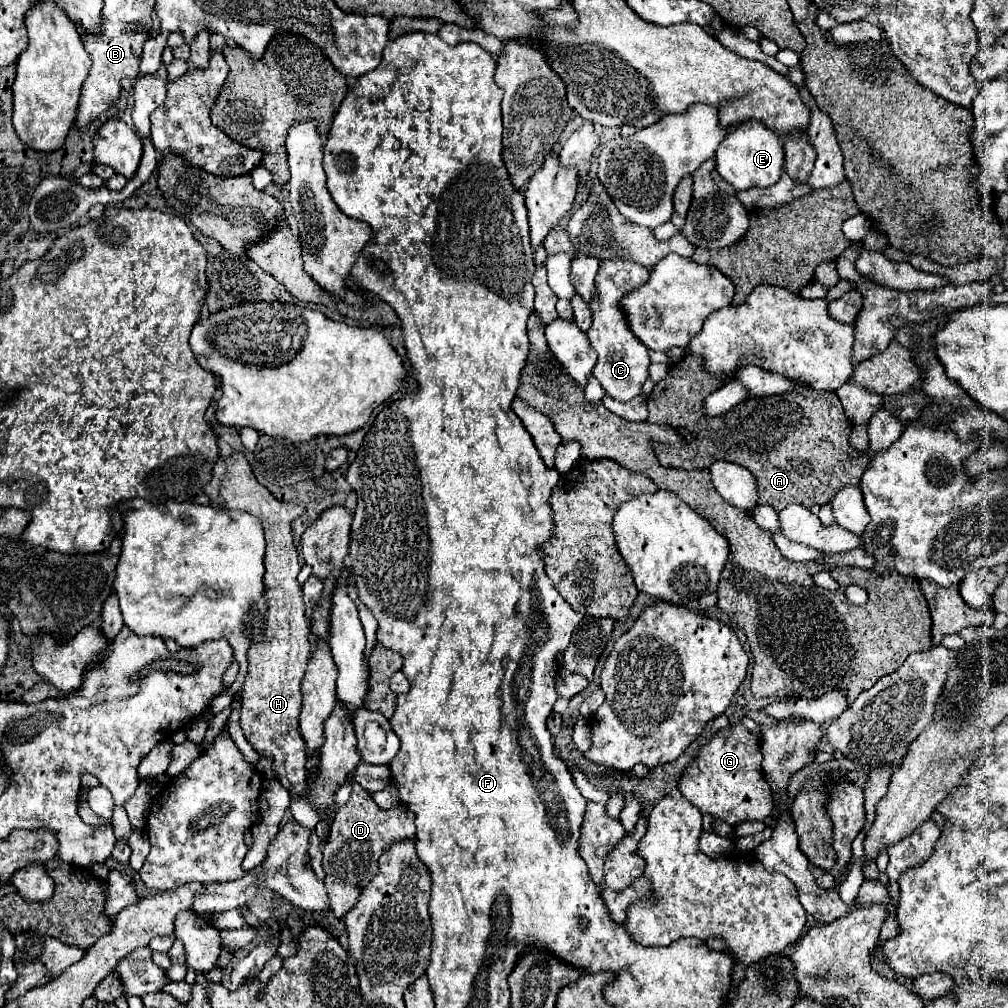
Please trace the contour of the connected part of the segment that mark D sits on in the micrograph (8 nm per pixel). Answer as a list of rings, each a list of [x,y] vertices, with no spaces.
[[[359,784],[353,786],[351,798],[343,808],[337,810],[335,820],[331,822],[327,844],[323,846],[325,888],[329,896],[329,910],[333,916],[341,918],[345,910],[353,908],[361,888],[369,884],[369,880],[373,880],[373,876],[377,874],[377,860],[385,844],[415,836],[413,820],[413,812],[409,812],[407,808],[399,806],[391,810],[381,810],[367,790],[363,790]]]

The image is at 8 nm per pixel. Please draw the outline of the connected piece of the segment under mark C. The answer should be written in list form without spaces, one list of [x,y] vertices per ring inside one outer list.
[[[629,260],[601,262],[595,278],[595,298],[589,304],[593,314],[593,324],[587,330],[587,338],[593,350],[599,354],[597,364],[593,368],[593,376],[601,382],[607,396],[619,402],[629,402],[631,398],[635,398],[641,392],[643,382],[649,378],[647,368],[651,362],[647,348],[645,344],[641,344],[641,340],[637,340],[637,336],[633,336],[633,332],[629,332],[629,322],[619,304],[625,298],[625,294],[633,292],[635,288],[641,288],[647,280],[649,280],[649,270],[635,262]]]

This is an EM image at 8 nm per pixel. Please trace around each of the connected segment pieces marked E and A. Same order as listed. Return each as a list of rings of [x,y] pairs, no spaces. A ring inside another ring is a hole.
[[[747,120],[723,138],[723,142],[717,148],[715,162],[719,176],[727,184],[731,184],[737,192],[749,188],[769,188],[783,174],[783,162],[785,162],[783,142],[771,130],[767,130],[765,124],[761,124],[759,120]]]
[[[685,356],[681,362],[669,366],[669,374],[665,380],[657,382],[651,396],[647,398],[649,416],[647,422],[667,424],[675,428],[685,444],[683,446],[663,446],[655,444],[655,454],[661,464],[671,468],[707,468],[713,464],[713,460],[727,460],[745,466],[757,480],[757,494],[759,504],[769,504],[777,512],[781,512],[789,504],[801,504],[805,508],[823,506],[827,504],[837,488],[851,484],[859,486],[863,472],[869,468],[871,456],[869,452],[857,452],[849,444],[849,436],[853,430],[853,424],[845,416],[845,410],[841,406],[841,400],[837,400],[835,392],[825,390],[805,390],[799,388],[797,392],[785,392],[781,396],[763,396],[757,400],[749,400],[729,412],[725,416],[707,418],[701,414],[703,398],[707,398],[711,392],[719,390],[723,382],[719,382],[715,376],[707,374],[701,368],[701,358],[697,356]]]

